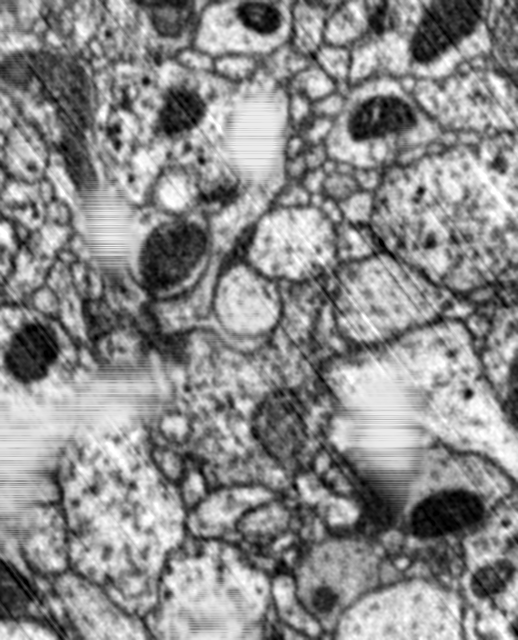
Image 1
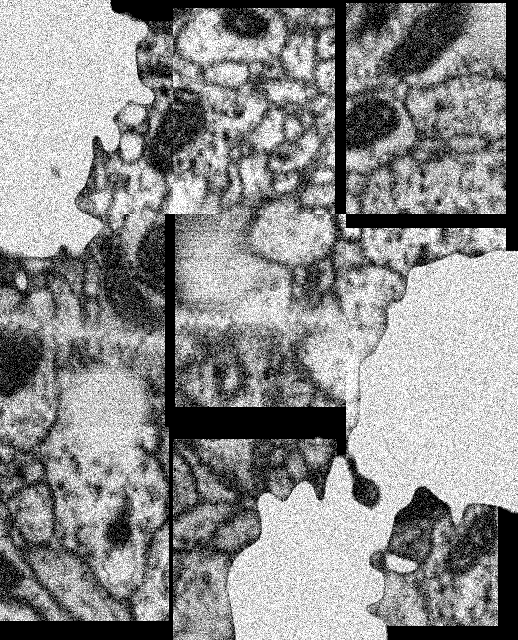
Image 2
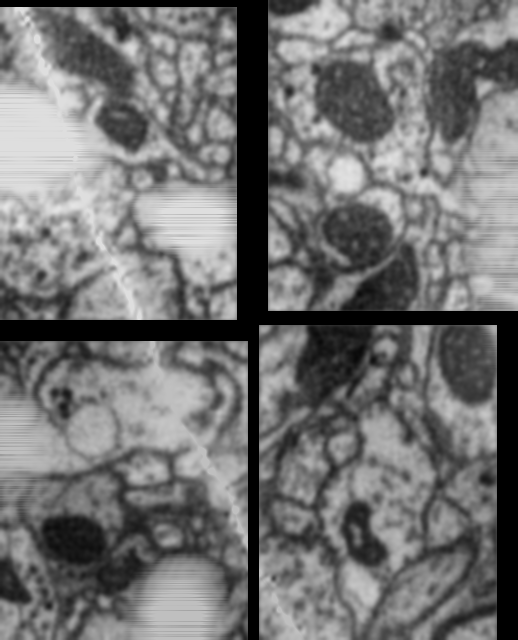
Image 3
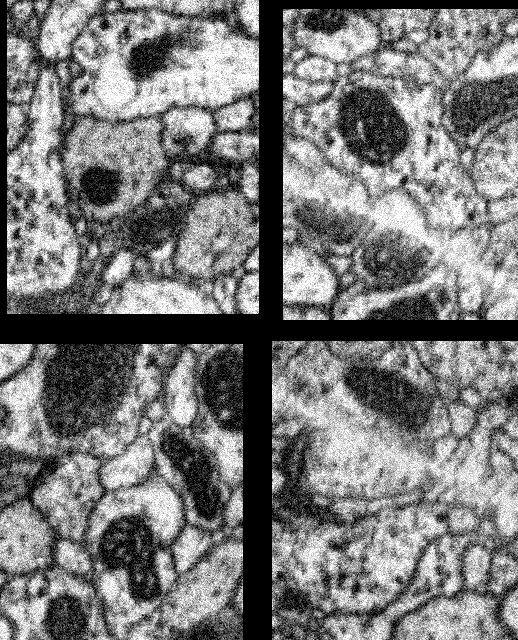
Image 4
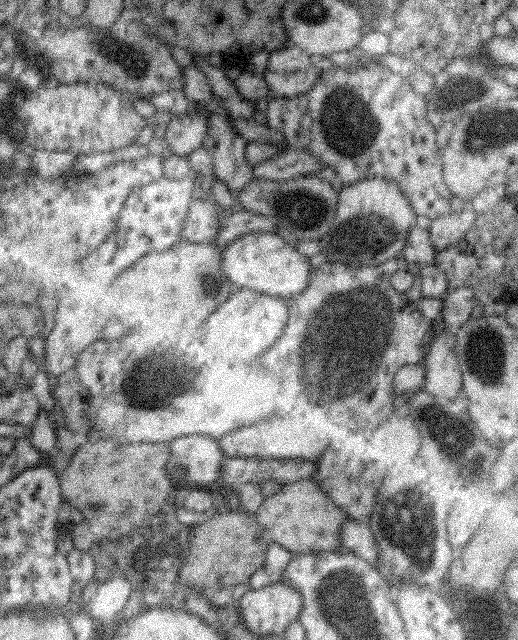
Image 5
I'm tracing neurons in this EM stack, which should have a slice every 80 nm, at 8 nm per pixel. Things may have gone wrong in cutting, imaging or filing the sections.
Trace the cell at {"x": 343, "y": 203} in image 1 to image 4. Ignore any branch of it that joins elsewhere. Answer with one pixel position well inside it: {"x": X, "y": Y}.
{"x": 479, "y": 560}

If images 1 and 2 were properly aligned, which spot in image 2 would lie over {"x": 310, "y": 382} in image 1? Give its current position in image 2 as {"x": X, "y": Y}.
{"x": 304, "y": 361}

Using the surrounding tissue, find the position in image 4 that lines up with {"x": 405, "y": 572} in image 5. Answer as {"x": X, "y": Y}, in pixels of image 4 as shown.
{"x": 127, "y": 594}

